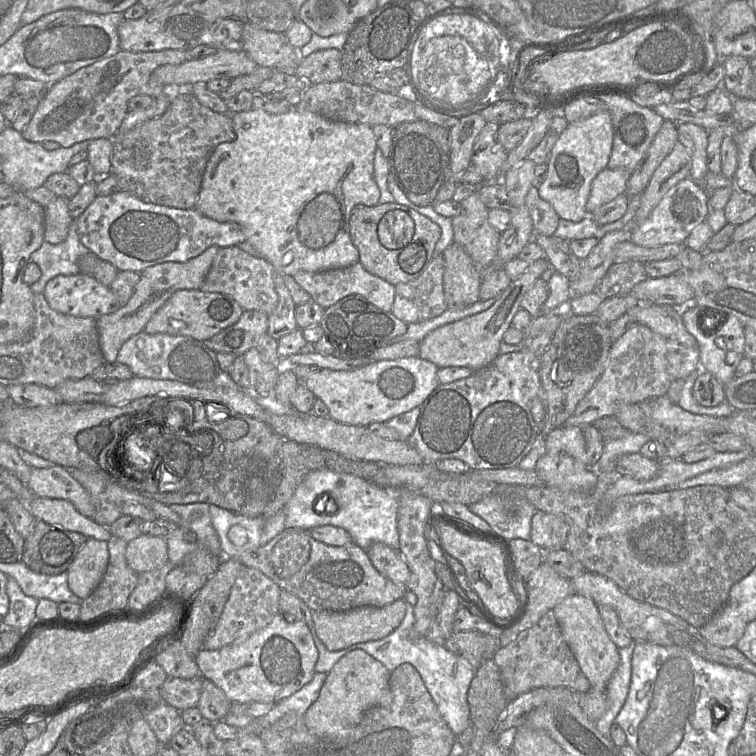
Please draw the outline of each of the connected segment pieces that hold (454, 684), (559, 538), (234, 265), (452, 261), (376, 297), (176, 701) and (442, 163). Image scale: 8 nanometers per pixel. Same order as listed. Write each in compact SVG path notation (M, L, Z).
M405 601L405 605L406 614L402 623L391 634L380 640L354 644L339 651L329 651L317 636L316 631L311 631L314 644L318 650L315 672L328 674L339 659L350 651L357 649L365 651L381 662L391 673L399 665L410 663L420 674L442 718L454 735L458 736L469 727L471 722L467 693L476 669L467 660L454 655L444 645L429 641L426 636L417 640L410 640L409 632L414 625L415 617L413 606L407 601Z
M536 511L531 520L530 540L543 551L563 549L569 526L555 514Z
M236 245L229 246L220 248L200 289L205 292L226 294L232 297L243 310L258 310L269 316L278 303L274 274L272 264L264 258L250 255Z
M453 242L444 250L443 258L447 307L465 308L479 301L481 277L463 247Z
M356 262L343 268L329 269L320 272L298 271L293 275L293 278L298 285L309 293L311 299L324 309L347 295L358 294L364 296L375 306L385 311L392 311L395 286L386 280L369 273L360 262Z
M168 676L160 687L162 700L180 712L197 707L202 693L202 684L202 676L189 680Z
M421 119L393 127L390 172L401 191L415 205L426 207L435 203L439 189L448 181L450 147L450 128Z

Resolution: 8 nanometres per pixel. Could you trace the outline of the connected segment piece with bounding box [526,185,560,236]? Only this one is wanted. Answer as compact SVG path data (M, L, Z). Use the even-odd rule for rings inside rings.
M536 185L527 193L526 206L532 218L534 232L544 236L553 235L560 217L551 204L540 197Z

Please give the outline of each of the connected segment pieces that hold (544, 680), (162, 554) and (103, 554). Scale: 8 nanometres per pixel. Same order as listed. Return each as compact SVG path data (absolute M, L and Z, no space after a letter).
M553 609L532 627L520 632L508 645L500 647L494 661L499 667L508 701L540 687L567 687L580 693L591 689L589 680L562 635Z
M141 534L127 543L125 558L137 573L159 569L169 561L166 538Z
M88 538L67 570L69 589L81 600L87 598L100 584L108 562L108 543Z

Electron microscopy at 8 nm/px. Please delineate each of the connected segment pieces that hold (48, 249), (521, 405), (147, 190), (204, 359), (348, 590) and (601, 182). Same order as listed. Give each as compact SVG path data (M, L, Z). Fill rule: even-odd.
M76 219L69 227L67 238L60 244L51 244L44 241L41 247L30 255L30 261L41 269L41 277L30 285L34 294L44 292L45 285L58 275L75 275L80 273L78 259L89 253L79 238Z
M528 347L519 352L510 352L498 355L494 361L464 379L456 380L448 384L439 384L433 392L419 406L420 412L413 433L407 440L408 445L421 456L424 465L434 465L443 459L459 459L465 462L470 470L492 470L518 467L523 458L530 452L536 438L542 433L546 422L547 400L539 377L540 358Z
M188 90L173 92L167 110L159 116L141 123L112 138L111 172L118 181L121 191L129 192L140 200L178 209L195 208L201 189L207 162L217 145L232 142L236 138L230 113L214 112L201 104Z
M141 331L123 343L116 361L127 365L136 377L175 380L198 388L240 388L232 377L220 368L216 354L204 341L191 337L151 335Z
M284 528L267 544L239 557L243 566L255 568L271 579L280 589L296 595L311 611L344 612L360 607L383 607L396 600L404 599L406 587L393 583L381 575L372 565L367 551L355 543L343 546L330 546L315 540L308 530ZM289 534L306 534L310 546L307 563L292 577L280 578L270 564L271 553L282 538Z
M610 169L600 171L591 184L591 191L586 203L588 214L593 214L602 205L610 202L626 191L631 172L625 169Z

